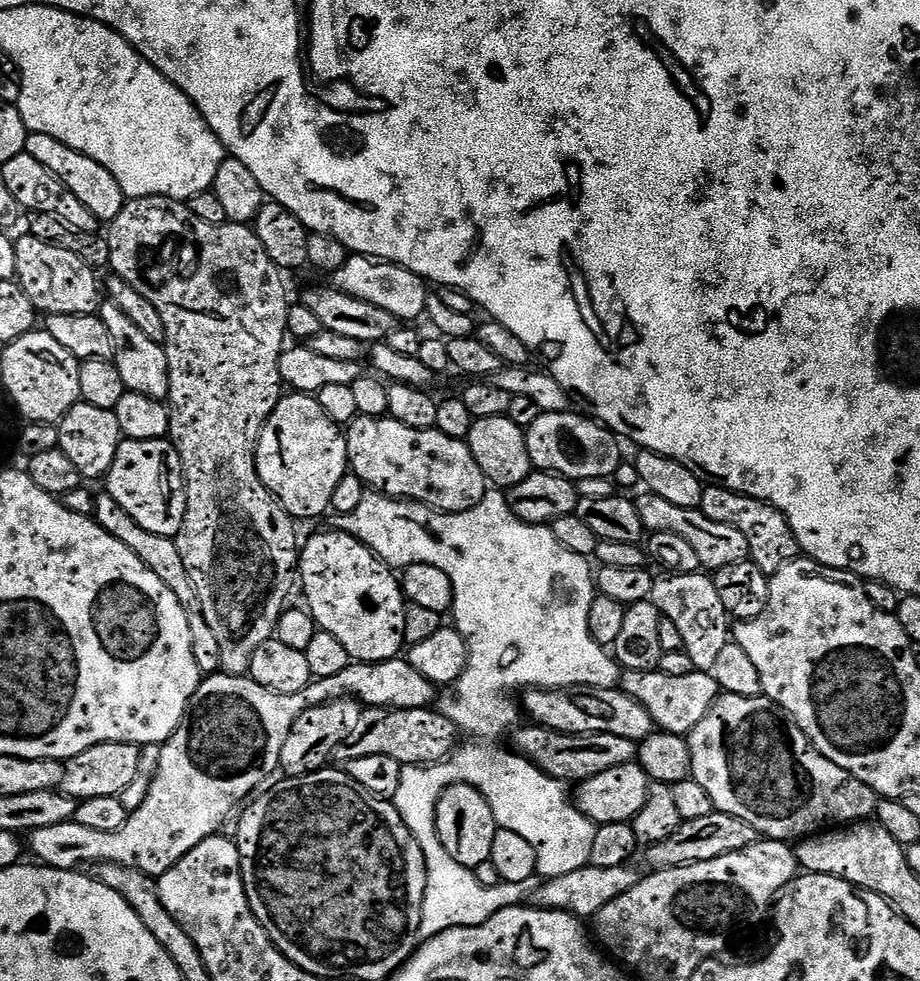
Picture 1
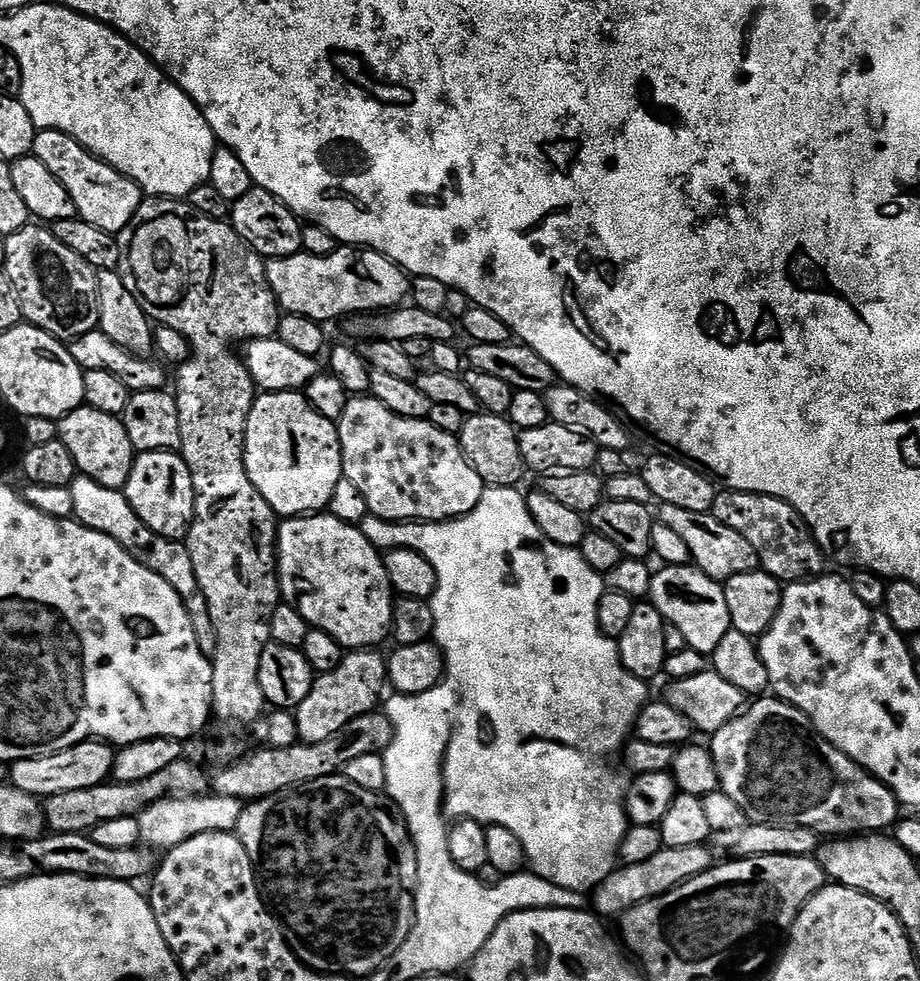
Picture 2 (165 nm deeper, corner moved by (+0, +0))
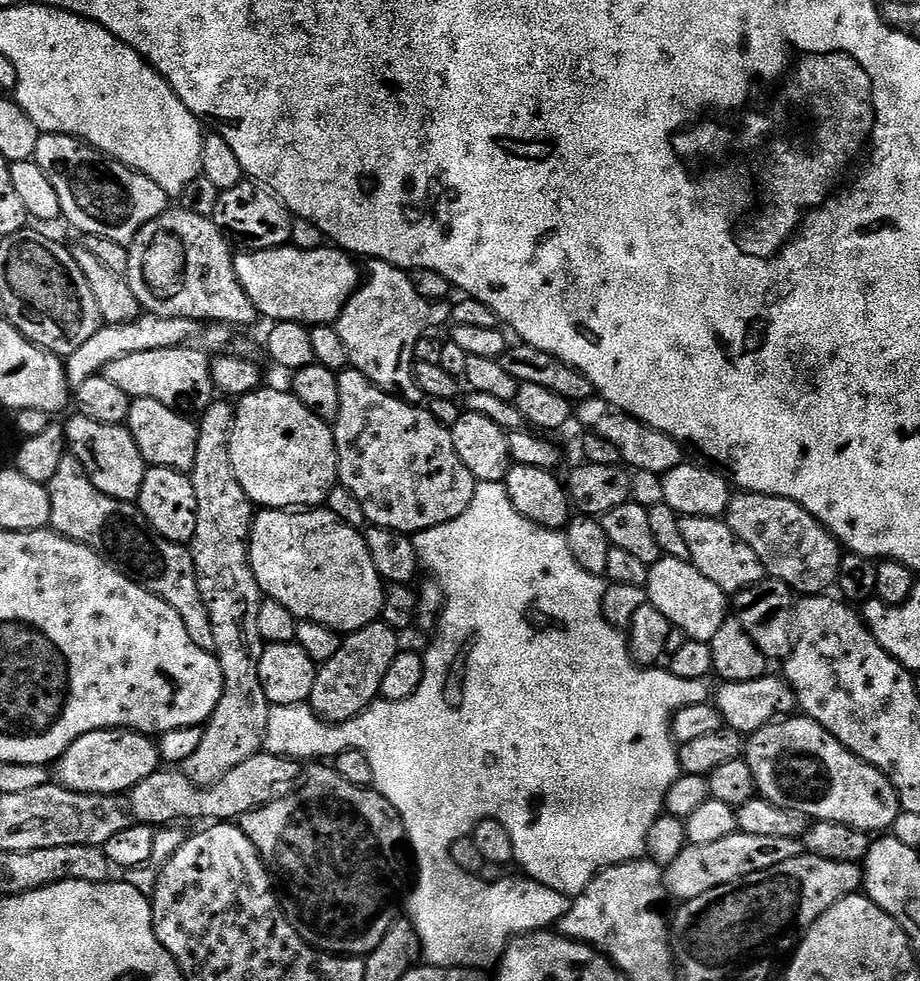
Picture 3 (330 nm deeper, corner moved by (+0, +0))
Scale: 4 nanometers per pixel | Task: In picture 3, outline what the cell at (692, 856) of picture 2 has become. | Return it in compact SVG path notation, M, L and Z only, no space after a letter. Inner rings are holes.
M737 831L726 838L718 838L718 842L706 842L706 846L688 844L674 859L667 861L664 868L664 887L667 895L676 899L676 902L693 900L698 894L706 894L706 890L714 890L718 886L726 886L738 878L746 878L758 870L770 870L770 866L778 866L795 856L805 855L806 849L799 839L774 838L771 834L746 834Z

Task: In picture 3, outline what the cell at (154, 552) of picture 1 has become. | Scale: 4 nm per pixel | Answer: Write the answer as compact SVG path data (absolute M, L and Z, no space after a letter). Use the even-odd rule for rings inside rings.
M64 455L58 470L54 473L54 478L50 478L46 487L50 494L51 531L94 550L103 560L107 560L109 564L120 569L125 576L131 576L133 580L143 584L146 591L162 598L170 607L182 614L188 614L192 607L200 604L200 592L196 589L196 571L191 551L185 545L162 539L148 524L148 520L140 513L135 503L115 500L102 494L102 490L98 490L98 486L90 482L87 470L75 456Z

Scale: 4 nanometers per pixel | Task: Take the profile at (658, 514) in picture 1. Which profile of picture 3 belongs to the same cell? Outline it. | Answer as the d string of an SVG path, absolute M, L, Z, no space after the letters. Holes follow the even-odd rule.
M685 516L680 521L682 538L686 538L686 546L690 550L690 563L714 586L729 594L740 592L743 588L754 586L765 579L766 573L758 554L746 546L732 533L730 526L723 519L710 516Z

